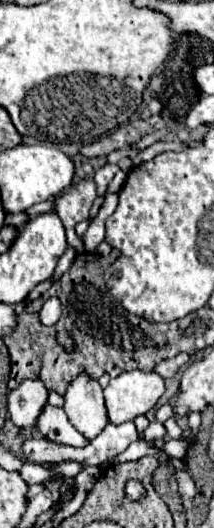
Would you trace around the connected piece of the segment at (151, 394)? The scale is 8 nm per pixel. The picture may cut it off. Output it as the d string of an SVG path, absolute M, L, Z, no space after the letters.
M125 371L111 379L105 387L105 407L109 421L121 425L145 415L155 407L159 397L165 393L163 379L149 371Z

